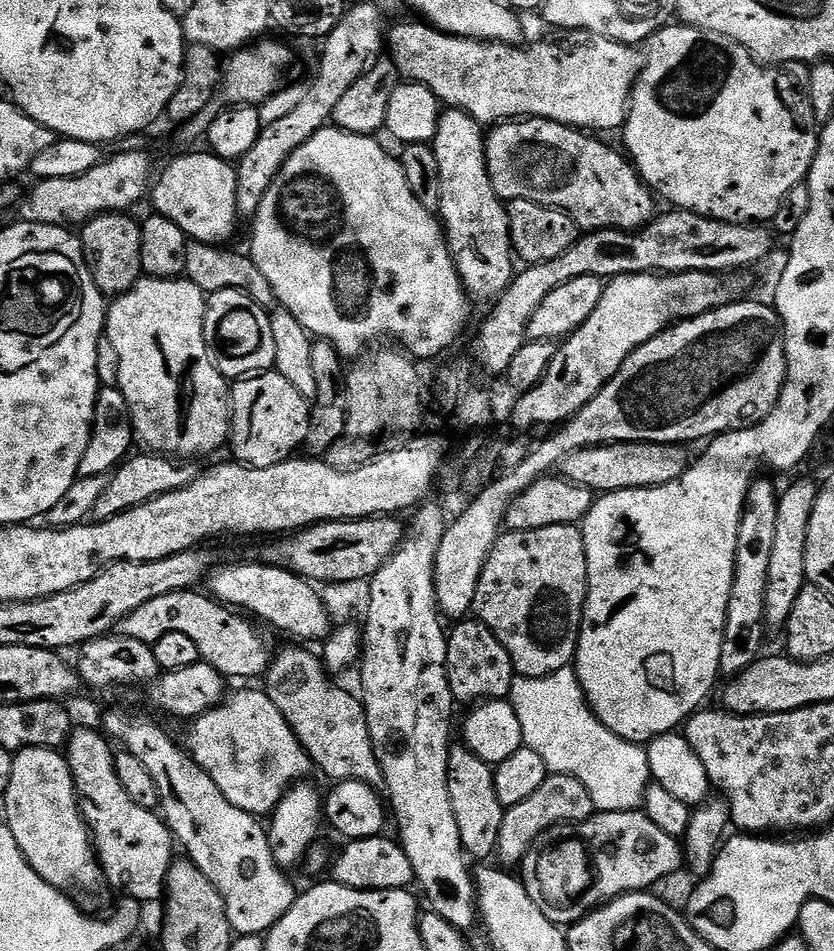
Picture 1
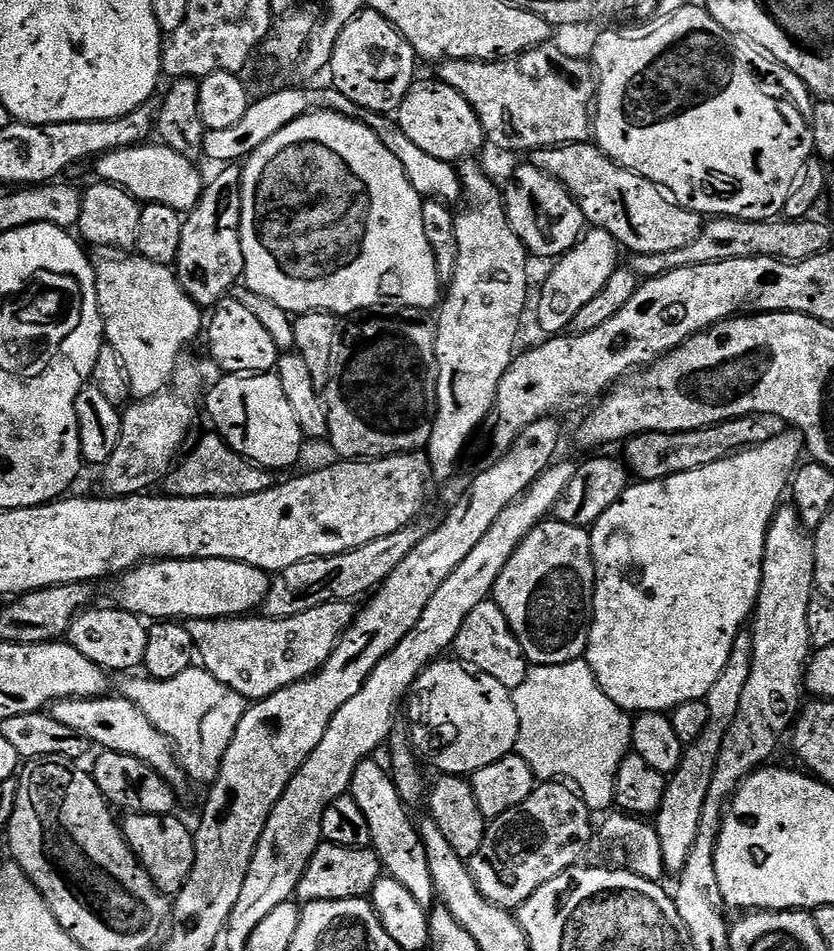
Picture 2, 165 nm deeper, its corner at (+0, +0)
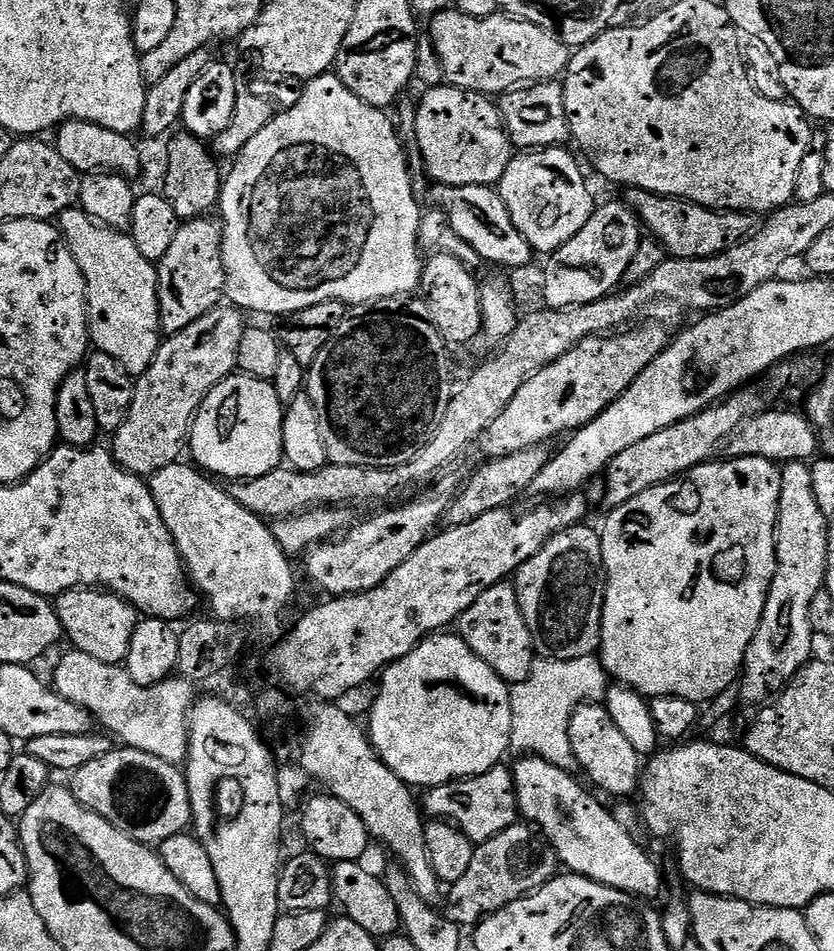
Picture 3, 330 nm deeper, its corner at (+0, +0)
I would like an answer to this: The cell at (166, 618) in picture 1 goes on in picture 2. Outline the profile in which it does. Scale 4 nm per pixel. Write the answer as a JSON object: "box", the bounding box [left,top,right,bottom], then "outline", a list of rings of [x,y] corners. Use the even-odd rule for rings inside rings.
{"box":[186,600,354,702],"outline":[[[335,600],[322,606],[314,606],[314,610],[306,610],[302,614],[294,614],[285,620],[273,620],[260,614],[249,614],[239,618],[225,618],[222,620],[189,620],[186,627],[190,638],[196,647],[199,663],[222,686],[230,686],[238,694],[242,694],[245,701],[255,702],[264,700],[270,694],[282,690],[299,680],[307,680],[330,658],[334,646],[340,641],[340,635],[347,630],[354,615],[351,603]]]}

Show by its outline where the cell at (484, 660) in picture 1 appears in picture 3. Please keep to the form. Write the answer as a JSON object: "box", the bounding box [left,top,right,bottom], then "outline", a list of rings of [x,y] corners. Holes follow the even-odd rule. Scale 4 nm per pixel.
{"box":[458,582,538,686],"outline":[[[501,582],[490,586],[460,616],[458,634],[470,646],[494,674],[498,674],[505,684],[511,686],[522,682],[532,672],[532,666],[538,657],[532,648],[530,626],[526,626],[526,618],[522,618],[522,610],[518,606],[518,594],[511,583]]]}

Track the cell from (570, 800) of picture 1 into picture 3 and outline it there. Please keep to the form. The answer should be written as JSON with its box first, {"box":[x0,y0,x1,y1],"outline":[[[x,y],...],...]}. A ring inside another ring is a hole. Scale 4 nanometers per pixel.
{"box":[446,822,557,926],"outline":[[[524,822],[512,824],[502,834],[490,838],[477,847],[466,874],[451,885],[452,909],[446,915],[450,922],[461,926],[475,926],[484,917],[505,908],[510,902],[534,892],[557,875],[556,851],[535,827]]]}

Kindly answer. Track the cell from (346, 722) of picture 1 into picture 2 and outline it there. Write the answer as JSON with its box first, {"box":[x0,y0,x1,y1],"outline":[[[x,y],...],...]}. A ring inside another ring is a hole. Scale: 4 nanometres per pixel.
{"box":[350,758,437,909],"outline":[[[369,758],[361,762],[358,770],[352,779],[350,795],[354,802],[358,802],[358,810],[366,814],[366,822],[370,825],[370,838],[372,839],[372,851],[380,860],[380,867],[394,882],[400,882],[410,890],[418,905],[425,909],[431,909],[437,903],[436,891],[434,890],[434,878],[430,878],[430,866],[426,858],[426,846],[420,840],[420,833],[417,825],[412,824],[412,816],[406,807],[404,800],[398,794],[396,784],[393,782],[391,775],[380,764],[375,764],[375,759]]]}

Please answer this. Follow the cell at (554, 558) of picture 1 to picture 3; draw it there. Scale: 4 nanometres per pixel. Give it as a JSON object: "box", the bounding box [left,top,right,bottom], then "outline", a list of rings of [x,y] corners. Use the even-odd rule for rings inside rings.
{"box":[514,523,604,660],"outline":[[[587,523],[563,528],[544,543],[536,554],[521,566],[514,577],[518,594],[518,606],[526,626],[530,626],[532,648],[537,657],[553,660],[569,660],[593,655],[600,647],[600,623],[604,613],[604,559],[600,545],[600,533]]]}

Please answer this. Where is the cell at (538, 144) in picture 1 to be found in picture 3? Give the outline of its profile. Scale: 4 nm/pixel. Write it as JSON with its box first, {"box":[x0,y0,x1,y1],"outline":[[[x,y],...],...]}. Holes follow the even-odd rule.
{"box":[626,190,753,260],"outline":[[[632,190],[627,193],[626,203],[636,213],[641,225],[648,228],[651,235],[675,259],[693,260],[694,258],[710,258],[724,252],[733,244],[740,243],[753,231],[753,217],[747,212],[729,212],[719,208],[704,208],[700,204],[692,204],[689,200],[678,200],[666,196],[656,196],[653,192]]]}

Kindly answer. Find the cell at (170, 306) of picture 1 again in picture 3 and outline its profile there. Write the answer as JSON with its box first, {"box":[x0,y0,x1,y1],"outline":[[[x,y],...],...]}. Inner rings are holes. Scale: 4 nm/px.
{"box":[58,208,162,378],"outline":[[[67,208],[58,218],[60,235],[76,256],[88,295],[88,335],[91,343],[110,358],[118,358],[133,378],[150,366],[162,343],[157,265],[142,258],[131,235],[106,228],[89,218],[84,209]]]}

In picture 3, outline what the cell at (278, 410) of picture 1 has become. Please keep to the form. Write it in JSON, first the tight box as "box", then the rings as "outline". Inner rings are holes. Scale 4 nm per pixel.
{"box":[191,374,285,482],"outline":[[[243,374],[227,376],[222,383],[214,386],[214,390],[210,390],[192,421],[191,459],[205,473],[216,478],[225,476],[228,482],[253,480],[273,472],[281,467],[284,460],[284,409],[285,405],[281,404],[271,382]]]}

